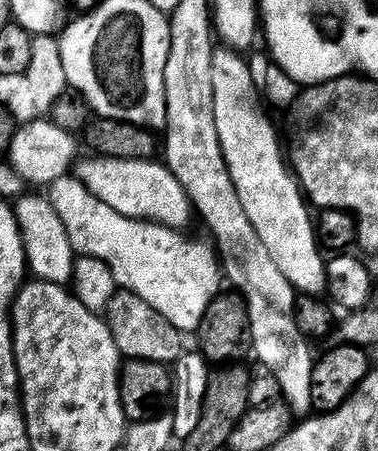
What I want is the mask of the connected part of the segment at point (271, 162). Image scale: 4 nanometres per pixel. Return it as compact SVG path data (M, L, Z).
M219 46L212 54L211 72L212 111L215 112L215 128L219 135L220 150L227 164L228 174L235 184L236 192L239 193L244 212L261 238L261 243L269 250L271 260L275 260L279 272L283 272L286 280L293 285L294 291L305 296L320 295L325 290L326 259L321 258L322 251L319 249L315 226L311 214L309 218L308 205L300 185L286 163L284 166L277 134L261 110L257 96L259 90L251 80L249 65L236 51Z

